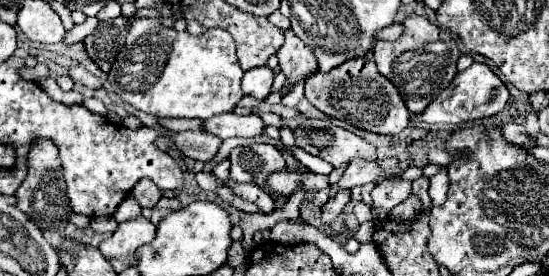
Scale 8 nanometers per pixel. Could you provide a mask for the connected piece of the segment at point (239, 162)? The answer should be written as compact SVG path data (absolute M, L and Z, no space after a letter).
M270 144L238 146L230 152L228 160L232 162L230 176L234 182L254 182L260 186L266 182L270 172L286 166L280 150Z

